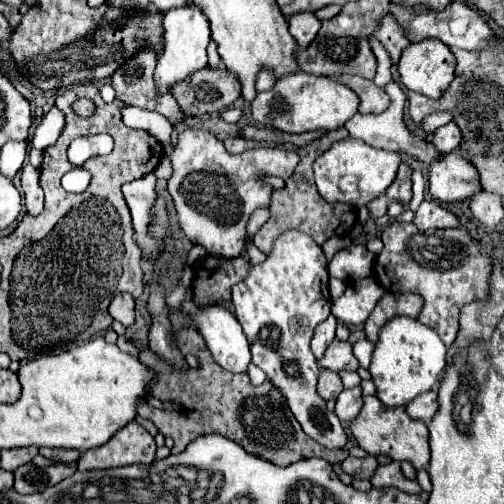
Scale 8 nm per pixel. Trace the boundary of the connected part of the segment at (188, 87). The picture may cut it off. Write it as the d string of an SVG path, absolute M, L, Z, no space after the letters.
M201 71L175 87L173 97L187 115L219 113L241 95L239 81L227 71Z

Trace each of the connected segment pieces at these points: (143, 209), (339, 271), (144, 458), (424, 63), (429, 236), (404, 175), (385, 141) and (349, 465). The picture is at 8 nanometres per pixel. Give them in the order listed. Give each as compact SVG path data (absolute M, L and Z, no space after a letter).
M149 173L141 179L135 179L135 181L129 181L121 187L123 191L123 197L127 201L127 207L131 211L131 217L133 217L133 227L135 227L135 237L137 237L137 243L143 251L155 251L155 241L147 235L147 223L149 223L149 211L155 203L155 175Z
M353 243L337 251L327 269L331 277L351 283L363 277L371 277L373 263L375 263L375 253L371 253L363 243Z
M137 421L127 423L103 447L89 449L79 457L79 469L109 469L123 465L149 465L155 459L153 435Z
M423 39L403 49L399 59L401 83L431 99L439 99L453 81L455 57L439 39Z
M393 221L383 229L381 239L383 251L375 263L377 281L391 293L419 293L425 301L421 323L433 327L449 347L459 331L461 309L467 303L487 299L491 293L491 257L481 251L479 243L463 227L419 231L413 223Z
M401 163L399 165L399 171L397 171L397 177L395 177L395 181L391 183L391 187L385 191L385 195L389 197L389 199L397 199L397 201L401 201L401 203L409 203L409 199L411 199L411 167L409 167L409 163Z
M391 80L385 87L385 92L391 97L391 105L387 111L379 114L361 114L353 115L347 123L345 123L345 129L349 131L349 137L351 139L361 139L365 141L367 145L375 147L375 149L383 149L383 151L393 151L393 153L403 153L403 155L409 155L413 157L415 161L419 161L421 165L425 167L431 167L443 153L427 139L411 133L407 129L404 121L404 104L406 96L400 89L399 85Z
M347 457L341 463L341 469L351 475L353 479L371 479L375 469L377 469L377 459L375 457L365 457L365 459L357 459L357 457Z

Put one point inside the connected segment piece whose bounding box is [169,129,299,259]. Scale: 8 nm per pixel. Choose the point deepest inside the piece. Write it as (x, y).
(215, 194)

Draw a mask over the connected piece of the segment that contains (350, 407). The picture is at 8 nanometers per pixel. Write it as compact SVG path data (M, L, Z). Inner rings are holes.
M355 387L349 392L341 392L336 399L335 415L339 417L339 421L347 427L349 423L353 423L359 415L359 411L363 407L363 394L359 387Z

